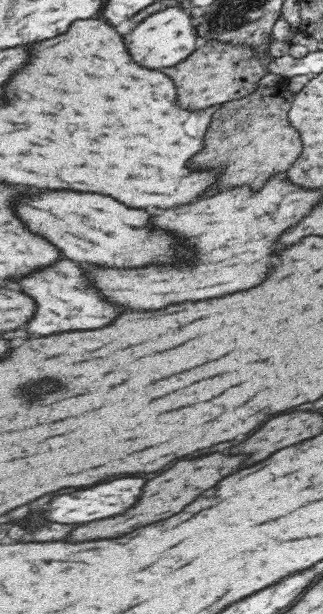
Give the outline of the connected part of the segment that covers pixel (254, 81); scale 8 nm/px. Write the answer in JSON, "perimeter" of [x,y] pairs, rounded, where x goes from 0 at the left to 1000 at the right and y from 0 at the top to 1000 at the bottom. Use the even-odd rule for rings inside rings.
{"perimeter":[[[647,65],[573,94],[570,101],[557,101],[557,107],[514,111],[508,121],[520,121],[551,140],[557,169],[582,179],[619,179],[780,153],[830,117],[830,104],[842,96],[842,90],[805,93],[780,77],[762,73]]]}

